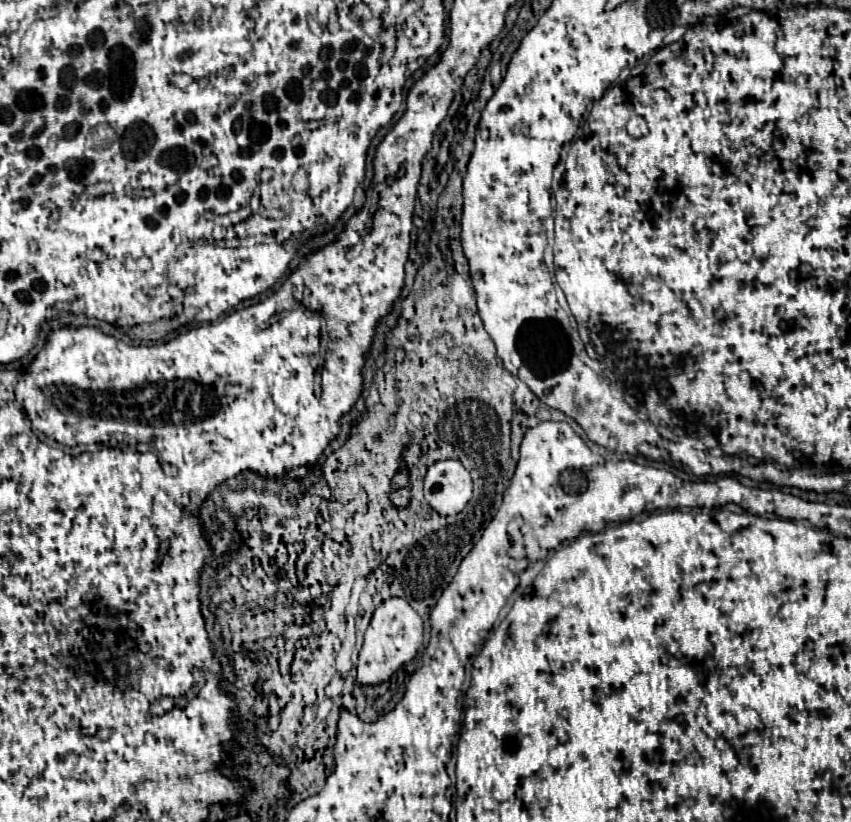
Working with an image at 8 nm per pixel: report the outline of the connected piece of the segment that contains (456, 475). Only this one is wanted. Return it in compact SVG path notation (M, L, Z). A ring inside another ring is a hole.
M459 460L435 462L425 476L425 500L441 516L459 514L471 500L473 482Z

